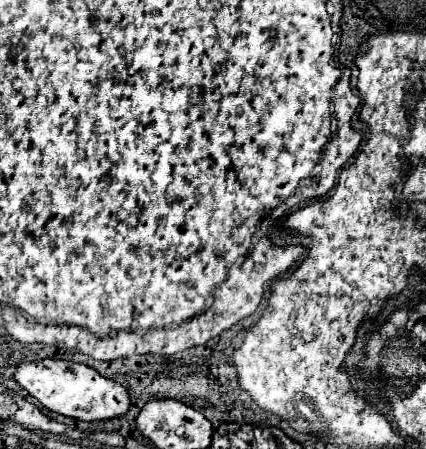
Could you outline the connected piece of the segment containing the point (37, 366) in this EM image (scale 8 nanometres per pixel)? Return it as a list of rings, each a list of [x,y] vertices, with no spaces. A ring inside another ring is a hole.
[[[53,358],[39,362],[19,362],[15,368],[15,382],[19,382],[19,386],[23,386],[45,408],[77,420],[105,420],[121,416],[129,408],[129,394],[123,386],[99,376],[93,368],[75,362],[71,362],[71,366],[69,362]]]

